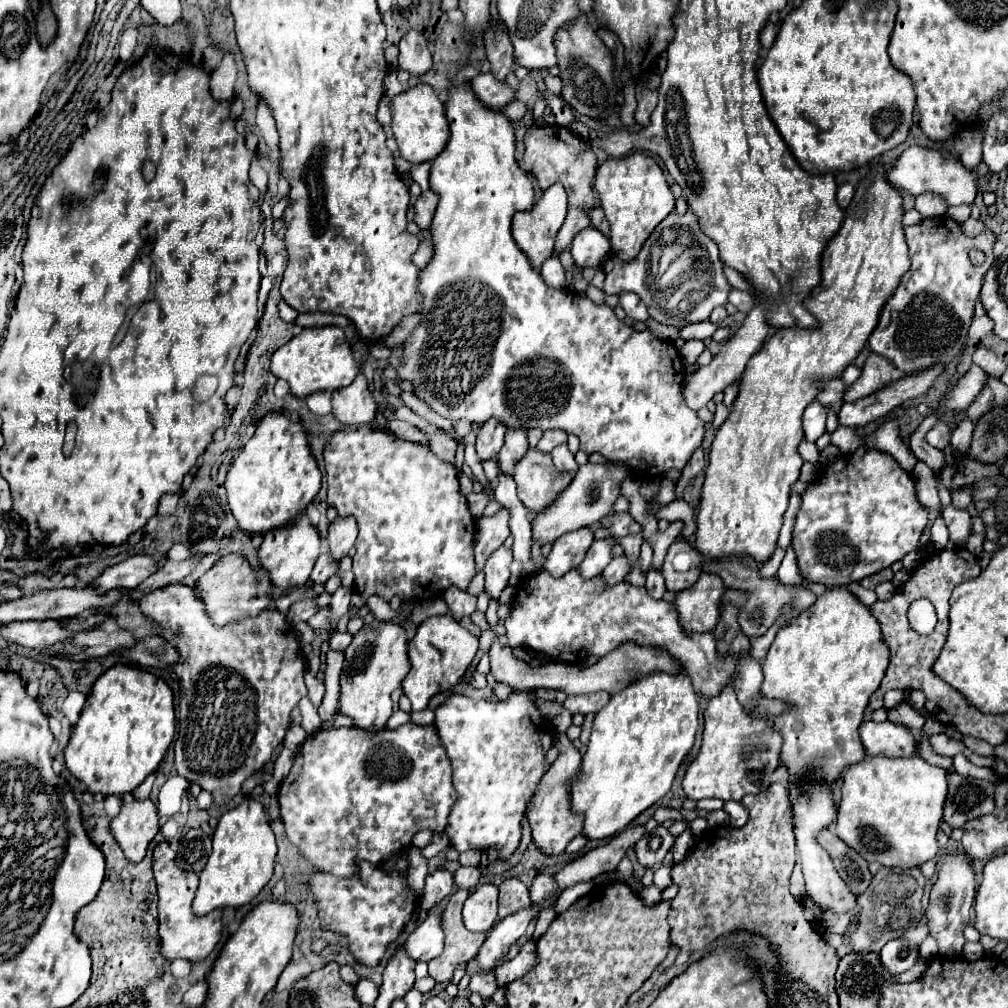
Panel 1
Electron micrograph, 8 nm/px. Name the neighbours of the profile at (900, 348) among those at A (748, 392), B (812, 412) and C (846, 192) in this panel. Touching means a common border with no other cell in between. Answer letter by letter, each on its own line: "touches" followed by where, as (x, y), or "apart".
A: touches (896, 288)
B: apart
C: apart

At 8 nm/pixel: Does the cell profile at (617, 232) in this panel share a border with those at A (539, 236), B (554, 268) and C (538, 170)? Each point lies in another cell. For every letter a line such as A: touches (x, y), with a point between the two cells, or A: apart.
A: apart
B: apart
C: touches (593, 187)

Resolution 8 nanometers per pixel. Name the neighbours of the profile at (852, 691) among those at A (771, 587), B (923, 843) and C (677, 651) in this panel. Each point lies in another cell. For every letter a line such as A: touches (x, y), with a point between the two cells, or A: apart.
A: touches (802, 612)
B: touches (851, 765)
C: touches (762, 680)

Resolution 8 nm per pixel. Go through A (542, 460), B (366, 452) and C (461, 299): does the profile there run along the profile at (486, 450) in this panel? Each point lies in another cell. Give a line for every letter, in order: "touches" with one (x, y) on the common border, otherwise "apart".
A: apart
B: apart
C: touches (498, 421)

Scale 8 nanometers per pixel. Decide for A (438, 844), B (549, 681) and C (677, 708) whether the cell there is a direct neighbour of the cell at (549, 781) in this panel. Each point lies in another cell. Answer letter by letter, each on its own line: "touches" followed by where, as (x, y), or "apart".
A: apart
B: apart
C: touches (569, 797)

